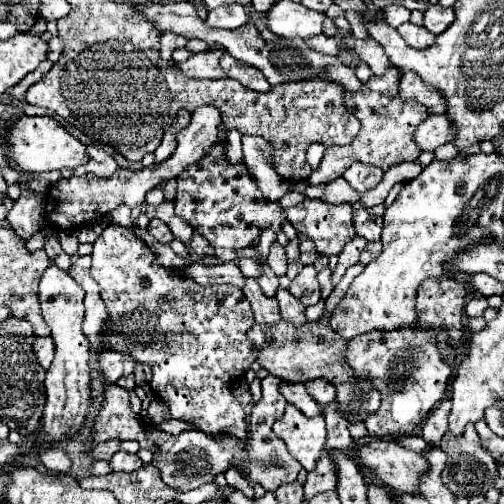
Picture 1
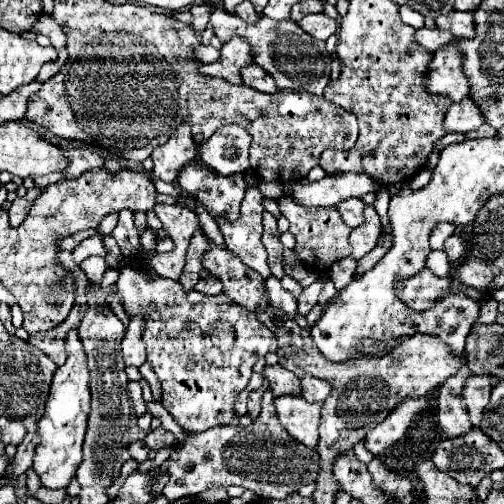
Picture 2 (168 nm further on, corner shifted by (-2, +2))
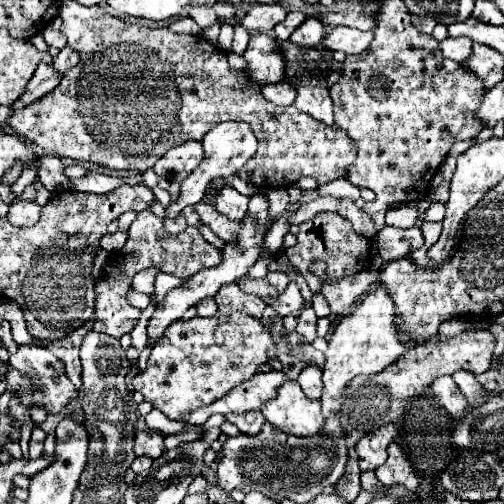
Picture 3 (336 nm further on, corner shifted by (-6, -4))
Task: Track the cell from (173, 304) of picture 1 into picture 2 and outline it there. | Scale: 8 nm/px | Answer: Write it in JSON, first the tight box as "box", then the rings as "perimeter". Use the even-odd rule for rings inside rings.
{"box":[110,264,276,432],"perimeter":[[[130,264],[118,268],[118,274],[120,274],[120,278],[118,278],[118,282],[114,284],[116,290],[114,290],[110,296],[120,296],[124,312],[130,314],[132,318],[138,318],[138,316],[144,318],[146,328],[144,328],[142,340],[144,340],[144,346],[146,346],[148,362],[154,366],[154,372],[156,372],[156,376],[158,376],[158,380],[160,380],[160,384],[162,384],[162,404],[164,404],[164,408],[172,414],[172,418],[176,420],[176,424],[178,424],[182,430],[186,430],[186,432],[204,432],[204,430],[208,430],[208,428],[212,428],[212,426],[236,424],[238,416],[236,416],[236,412],[234,412],[234,404],[236,404],[236,400],[238,400],[238,394],[246,388],[246,384],[248,384],[248,380],[250,380],[250,376],[252,376],[252,366],[254,366],[260,358],[264,358],[268,352],[276,350],[276,334],[274,334],[272,330],[268,330],[264,324],[260,324],[254,312],[248,312],[246,308],[240,308],[240,306],[238,306],[234,300],[230,300],[226,294],[206,296],[206,294],[200,294],[200,292],[196,292],[196,290],[186,292],[186,290],[180,286],[178,280],[170,280],[170,278],[162,278],[162,276],[154,276],[154,278],[150,280],[150,278],[146,276],[146,272],[144,272],[140,266],[130,266]]]}

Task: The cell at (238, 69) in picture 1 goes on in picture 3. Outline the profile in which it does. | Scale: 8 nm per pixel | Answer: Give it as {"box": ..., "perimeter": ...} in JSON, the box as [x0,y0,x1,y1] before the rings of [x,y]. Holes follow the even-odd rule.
{"box":[262,82,296,106],"perimeter":[[[278,82],[278,84],[266,84],[262,88],[262,94],[266,100],[270,100],[276,106],[292,106],[296,98],[296,88],[288,82]]]}

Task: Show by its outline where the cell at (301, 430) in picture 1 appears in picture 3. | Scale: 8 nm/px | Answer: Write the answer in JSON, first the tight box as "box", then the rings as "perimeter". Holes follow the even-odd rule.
{"box":[262,380,324,436],"perimeter":[[[294,380],[278,388],[276,396],[262,406],[262,414],[278,430],[294,436],[314,436],[324,426],[320,402],[306,398]]]}

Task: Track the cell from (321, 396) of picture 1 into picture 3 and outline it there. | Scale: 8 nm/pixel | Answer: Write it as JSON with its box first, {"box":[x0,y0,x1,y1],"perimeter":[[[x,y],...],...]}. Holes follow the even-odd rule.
{"box":[298,366,324,400],"perimeter":[[[306,366],[298,376],[298,384],[302,386],[302,390],[308,398],[318,400],[322,396],[322,390],[324,390],[322,370],[318,366]]]}

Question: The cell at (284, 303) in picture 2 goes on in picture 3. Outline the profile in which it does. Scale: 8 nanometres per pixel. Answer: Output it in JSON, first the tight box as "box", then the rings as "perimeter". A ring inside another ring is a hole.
{"box":[238,276,278,298],"perimeter":[[[244,276],[244,278],[238,280],[238,286],[240,286],[240,290],[244,290],[248,294],[254,294],[258,298],[262,298],[262,296],[278,296],[278,290],[266,278],[250,280],[248,276]]]}

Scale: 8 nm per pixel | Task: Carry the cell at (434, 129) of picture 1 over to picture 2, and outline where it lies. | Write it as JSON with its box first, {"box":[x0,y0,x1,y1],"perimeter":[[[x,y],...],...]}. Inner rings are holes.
{"box":[444,98,484,134],"perimeter":[[[464,98],[462,102],[452,104],[448,108],[444,118],[444,130],[446,134],[464,134],[464,132],[476,130],[482,122],[484,120],[480,116],[478,106],[470,98]]]}

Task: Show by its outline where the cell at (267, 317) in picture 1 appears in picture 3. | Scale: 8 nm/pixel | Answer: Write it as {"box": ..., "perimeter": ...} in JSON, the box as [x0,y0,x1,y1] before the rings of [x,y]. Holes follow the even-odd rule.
{"box":[94,210,220,338],"perimeter":[[[144,210],[138,214],[138,218],[132,222],[130,226],[130,232],[128,232],[128,240],[120,250],[116,252],[110,252],[110,258],[106,262],[106,268],[102,270],[102,276],[100,280],[96,282],[96,316],[94,316],[94,330],[96,332],[104,332],[112,338],[120,338],[124,334],[130,334],[132,328],[138,324],[138,308],[134,308],[128,300],[126,300],[126,294],[132,290],[132,278],[140,272],[140,270],[146,270],[146,268],[158,268],[160,272],[166,272],[166,274],[172,274],[172,276],[178,276],[178,278],[190,278],[192,274],[196,274],[198,270],[202,268],[212,268],[216,266],[216,262],[220,262],[220,250],[214,248],[212,244],[208,244],[200,230],[198,228],[192,228],[188,226],[182,234],[168,234],[164,224],[162,224],[162,218],[154,216],[152,210]]]}

